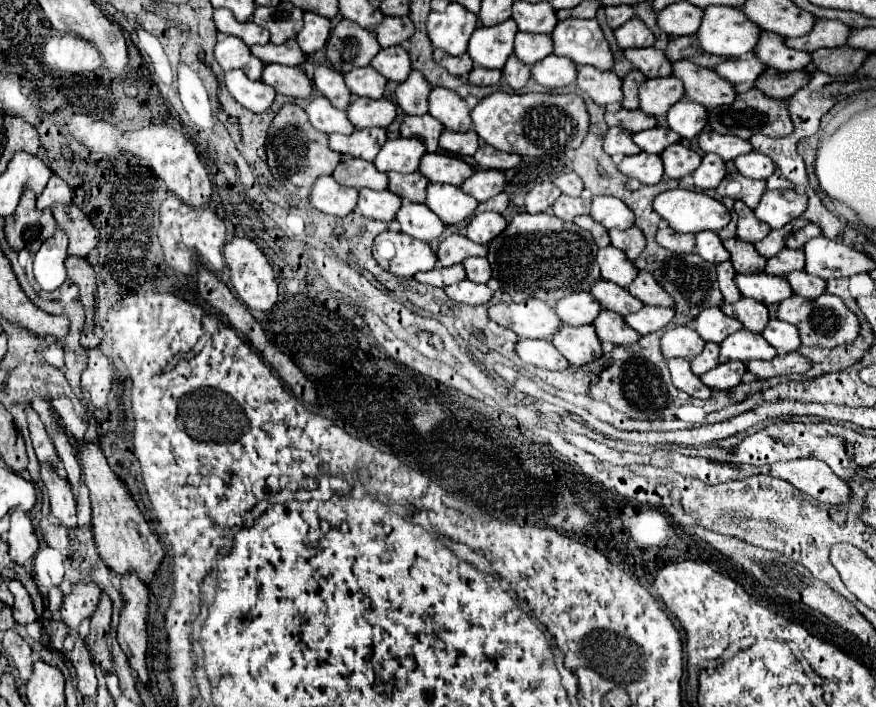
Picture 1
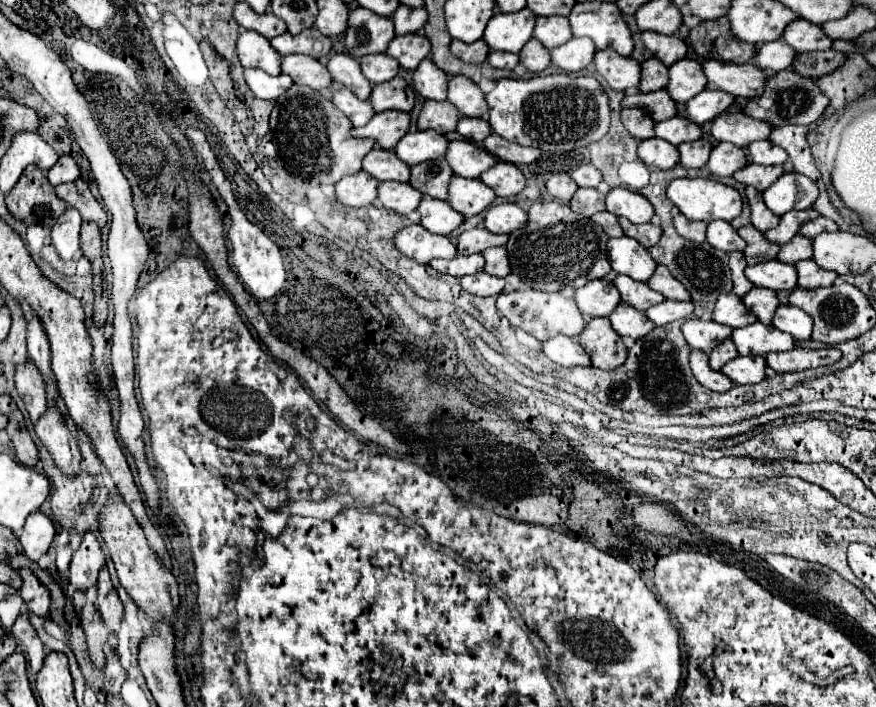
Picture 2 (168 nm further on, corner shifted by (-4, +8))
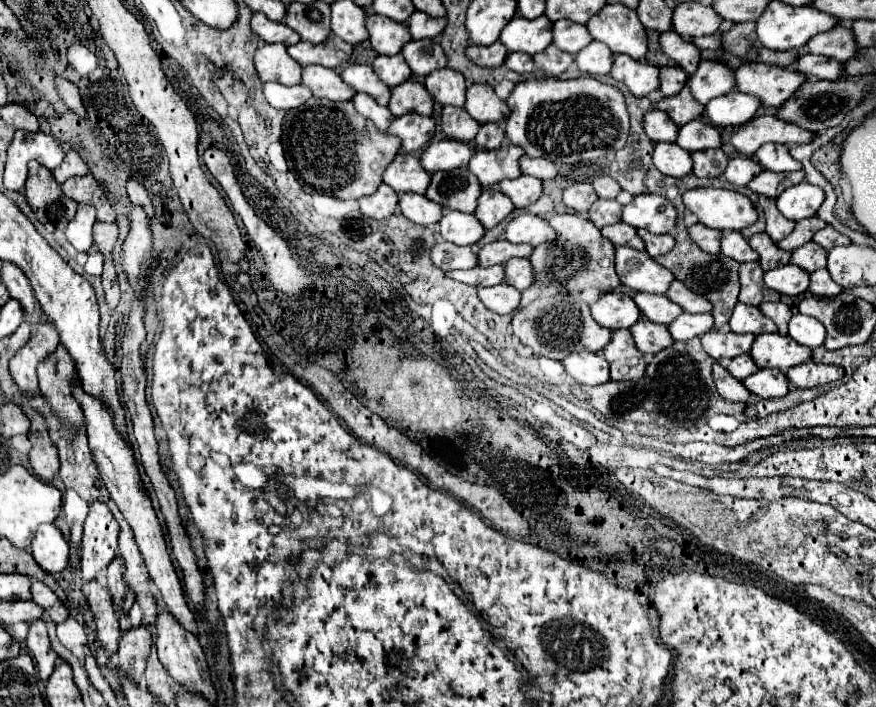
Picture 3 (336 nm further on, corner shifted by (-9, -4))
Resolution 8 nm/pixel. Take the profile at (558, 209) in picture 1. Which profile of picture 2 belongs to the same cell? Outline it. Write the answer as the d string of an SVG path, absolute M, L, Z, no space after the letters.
M578 188L574 198L570 200L570 208L576 214L590 218L592 214L602 212L606 208L606 194L598 192L596 188Z

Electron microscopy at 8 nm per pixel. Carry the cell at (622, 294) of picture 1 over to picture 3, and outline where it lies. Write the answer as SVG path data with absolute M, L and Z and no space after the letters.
M637 292L633 296L635 304L639 306L641 314L657 324L669 324L673 322L683 310L671 302L667 296L659 296L659 294L645 294L645 292Z

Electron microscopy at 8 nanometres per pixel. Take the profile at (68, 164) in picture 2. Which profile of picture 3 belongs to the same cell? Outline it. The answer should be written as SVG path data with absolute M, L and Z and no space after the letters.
M69 152L63 160L63 164L53 172L55 180L59 184L63 184L67 178L73 178L73 176L83 176L83 174L89 174L89 168L87 164L79 158L77 152Z

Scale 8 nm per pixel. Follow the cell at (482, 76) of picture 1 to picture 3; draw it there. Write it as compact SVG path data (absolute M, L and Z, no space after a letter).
M519 52L519 54L509 54L507 60L505 60L505 66L507 66L509 70L517 72L517 74L529 74L529 72L535 68L531 56L529 56L529 54L523 54L523 52Z

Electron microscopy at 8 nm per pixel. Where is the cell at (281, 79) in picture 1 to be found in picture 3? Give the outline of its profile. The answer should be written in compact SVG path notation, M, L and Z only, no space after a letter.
M305 66L301 74L301 84L307 86L315 98L327 100L351 100L355 90L341 80L341 76L325 66Z

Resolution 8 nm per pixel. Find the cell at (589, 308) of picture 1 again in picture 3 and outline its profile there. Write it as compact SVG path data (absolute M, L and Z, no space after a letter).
M621 290L607 292L603 294L597 302L591 306L591 316L595 322L609 330L619 330L619 328L629 328L639 320L639 308L633 302L633 298Z

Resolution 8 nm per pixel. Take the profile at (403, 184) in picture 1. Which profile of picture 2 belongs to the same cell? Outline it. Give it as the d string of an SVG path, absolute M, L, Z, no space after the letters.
M444 158L434 160L434 162L430 160L430 162L422 162L412 168L410 184L416 190L420 190L422 194L444 200L448 196L448 184L450 184L452 176L454 176L454 172Z

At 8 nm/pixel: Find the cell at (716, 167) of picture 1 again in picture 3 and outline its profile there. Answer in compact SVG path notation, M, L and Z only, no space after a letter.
M735 156L729 160L723 176L727 178L727 182L735 184L735 186L745 186L751 178L755 178L763 168L751 160L751 158L745 158L745 156Z

